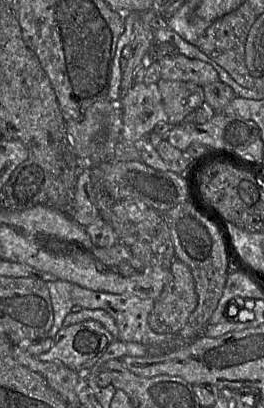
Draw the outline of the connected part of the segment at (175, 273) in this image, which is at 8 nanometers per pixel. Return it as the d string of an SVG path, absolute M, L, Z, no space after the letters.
M175 258L170 267L170 281L155 300L148 324L158 334L178 334L197 303L192 274L183 262Z

